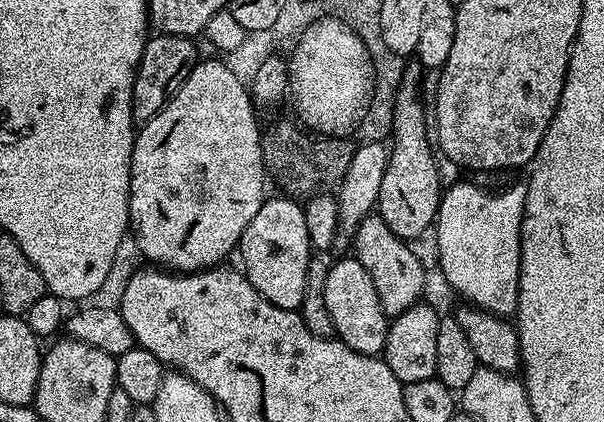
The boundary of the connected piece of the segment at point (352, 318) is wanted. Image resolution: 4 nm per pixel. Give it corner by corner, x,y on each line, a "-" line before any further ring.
347,257
339,258
341,260
337,264
334,262
330,266
327,273
327,285
325,286
327,313
331,313
331,325
333,326
334,336
355,353
374,357
380,356
387,345
389,324
391,322
390,316
385,314
383,305
379,301
379,293
375,289
375,281
371,277
371,273
367,273
367,269
363,269
363,265
356,257
343,258

